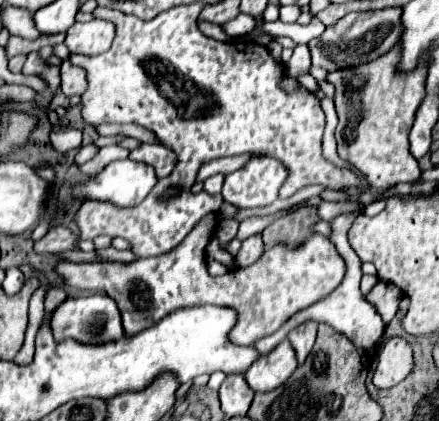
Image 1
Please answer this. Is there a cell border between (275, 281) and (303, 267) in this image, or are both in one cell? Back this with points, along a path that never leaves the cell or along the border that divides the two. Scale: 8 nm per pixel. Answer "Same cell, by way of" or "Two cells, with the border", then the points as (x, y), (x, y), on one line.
Same cell, by way of (285, 272)

